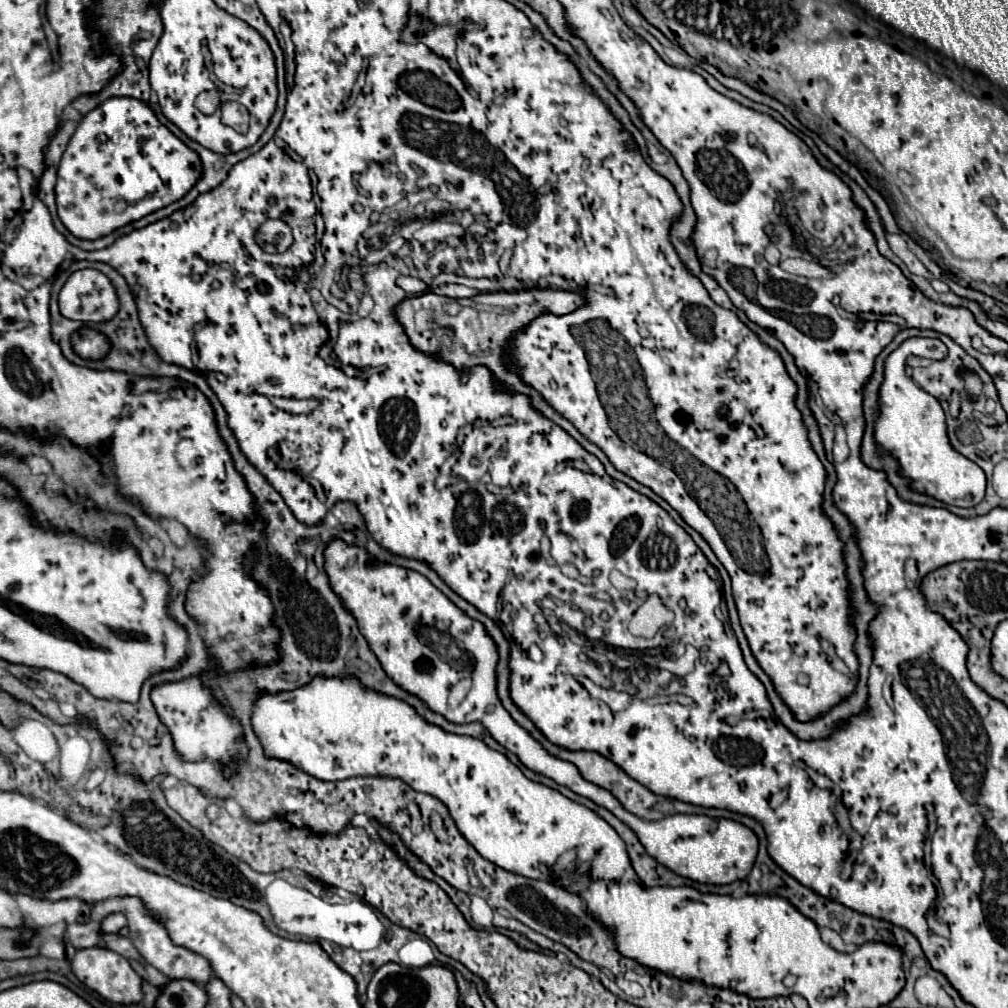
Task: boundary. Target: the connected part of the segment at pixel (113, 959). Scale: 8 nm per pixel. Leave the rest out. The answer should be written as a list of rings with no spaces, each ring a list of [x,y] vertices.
[[[101,946],[81,948],[81,950],[75,952],[71,966],[73,966],[73,974],[85,986],[99,992],[105,1000],[111,1000],[111,1002],[117,1002],[117,1004],[133,1004],[133,1002],[139,1002],[143,998],[141,978],[135,974],[135,970],[129,966],[129,962],[125,958],[121,958],[121,954],[117,954],[109,948],[101,948]]]

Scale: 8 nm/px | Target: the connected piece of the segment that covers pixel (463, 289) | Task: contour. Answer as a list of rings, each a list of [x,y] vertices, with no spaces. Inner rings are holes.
[[[449,284],[449,286],[439,286],[441,292],[447,292],[447,296],[451,298],[469,298],[473,296],[473,290],[467,286],[459,286],[459,284]]]

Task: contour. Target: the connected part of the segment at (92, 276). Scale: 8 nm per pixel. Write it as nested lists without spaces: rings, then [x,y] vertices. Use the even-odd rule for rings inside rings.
[[[99,270],[75,272],[59,294],[59,308],[65,318],[79,322],[103,322],[119,310],[117,294]]]

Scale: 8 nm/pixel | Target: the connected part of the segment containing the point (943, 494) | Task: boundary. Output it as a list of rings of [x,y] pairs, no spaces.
[[[907,338],[885,358],[883,382],[879,388],[879,414],[875,420],[875,428],[879,428],[879,448],[897,460],[911,490],[933,496],[949,506],[975,506],[985,496],[985,472],[951,446],[945,412],[937,398],[911,384],[911,378],[905,374],[905,360],[909,354],[941,360],[947,354],[947,346],[939,338]]]

